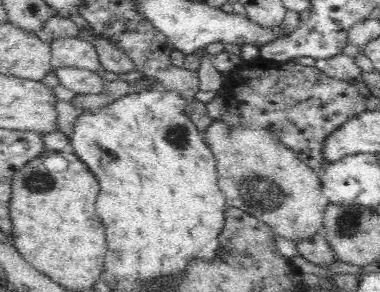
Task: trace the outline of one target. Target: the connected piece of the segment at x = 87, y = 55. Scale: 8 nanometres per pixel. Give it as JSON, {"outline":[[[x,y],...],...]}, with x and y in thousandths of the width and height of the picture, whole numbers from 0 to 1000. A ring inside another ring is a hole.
{"outline":[[[213,123],[139,130],[134,171],[139,171],[139,233],[208,233],[234,247],[271,240],[245,151],[218,137]]]}

